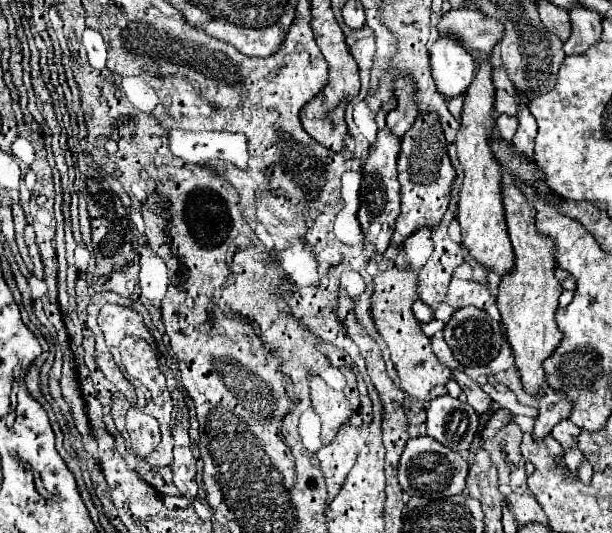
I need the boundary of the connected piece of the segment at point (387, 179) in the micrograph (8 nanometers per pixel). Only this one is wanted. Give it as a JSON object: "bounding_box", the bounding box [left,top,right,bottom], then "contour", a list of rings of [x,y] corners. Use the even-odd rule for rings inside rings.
{"bounding_box":[357,99,401,253],"contour":[[[391,99],[376,115],[378,130],[381,131],[377,133],[377,141],[369,147],[369,151],[363,159],[363,167],[361,167],[363,183],[361,183],[361,207],[357,211],[357,219],[361,223],[363,235],[375,245],[377,253],[385,253],[385,249],[389,247],[391,235],[395,231],[395,219],[397,219],[399,207],[401,207],[401,193],[399,193],[399,181],[397,181],[397,157],[401,151],[401,137],[393,135],[391,129],[385,127],[386,115],[395,109],[396,105],[396,100]]]}

